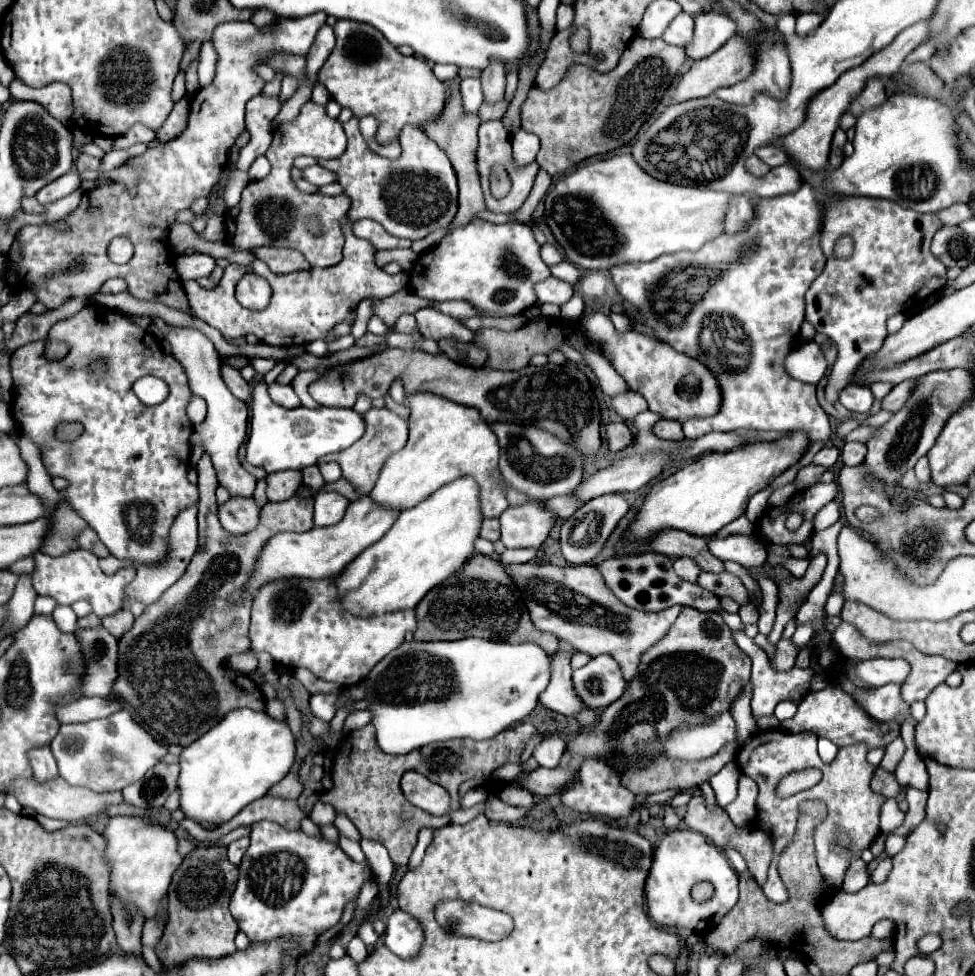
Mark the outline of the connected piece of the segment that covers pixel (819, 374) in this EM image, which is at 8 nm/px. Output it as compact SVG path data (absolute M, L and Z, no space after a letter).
M813 340L807 342L803 348L787 354L785 372L795 380L801 380L807 384L817 384L825 376L825 370L827 370L825 356Z

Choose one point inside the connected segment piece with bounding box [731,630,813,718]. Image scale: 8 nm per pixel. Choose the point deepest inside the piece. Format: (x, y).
(769, 687)

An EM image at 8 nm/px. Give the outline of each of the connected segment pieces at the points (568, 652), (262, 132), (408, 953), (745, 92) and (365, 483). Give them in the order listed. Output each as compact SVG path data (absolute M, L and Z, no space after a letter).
M559 648L551 654L551 680L545 692L541 694L541 704L553 712L575 716L579 710L587 708L573 690L569 660L573 658L575 648Z
M255 96L249 104L247 104L247 132L251 134L249 144L241 150L237 164L233 164L231 168L239 168L239 170L249 170L251 162L257 156L263 156L271 144L273 132L271 132L271 122L273 118L279 114L281 110L281 100L279 96Z
M403 910L391 914L385 930L385 946L401 958L413 958L423 942L421 924Z
M759 44L759 66L743 82L715 92L717 98L731 104L753 104L755 94L767 94L783 100L791 86L791 64L783 44Z
M371 408L365 412L365 424L367 424L367 430L363 434L361 440L357 440L353 446L349 446L347 450L343 452L337 452L337 454L327 454L323 456L321 462L337 462L343 470L343 476L353 484L353 488L365 496L371 492L371 488L375 486L377 482L377 476L385 464L385 460L393 454L393 452L399 452L405 442L407 442L407 434L409 434L409 428L407 428L407 422L403 418L399 418L397 414L389 412L387 408Z

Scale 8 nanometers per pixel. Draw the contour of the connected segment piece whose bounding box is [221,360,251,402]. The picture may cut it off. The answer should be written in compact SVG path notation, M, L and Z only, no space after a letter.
M221 360L221 376L223 376L223 382L227 384L227 388L243 402L249 402L251 400L251 386L243 380L243 376L239 374L237 368L229 366L225 360Z

